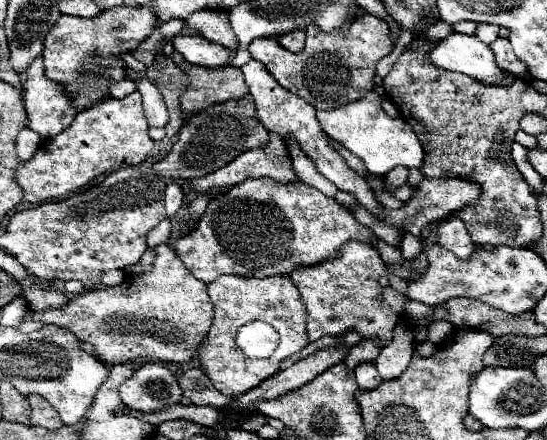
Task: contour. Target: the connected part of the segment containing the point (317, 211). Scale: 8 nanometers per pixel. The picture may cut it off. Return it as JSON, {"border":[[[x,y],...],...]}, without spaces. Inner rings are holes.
{"border":[[[267,177],[247,179],[211,199],[195,229],[175,243],[175,253],[197,279],[211,283],[221,275],[289,275],[295,269],[329,261],[339,253],[339,247],[349,241],[361,241],[375,247],[387,273],[393,273],[395,267],[403,265],[409,273],[423,275],[429,263],[425,251],[415,259],[403,257],[401,249],[375,237],[371,229],[361,225],[345,207],[321,191],[315,191],[305,183],[279,183]]]}

